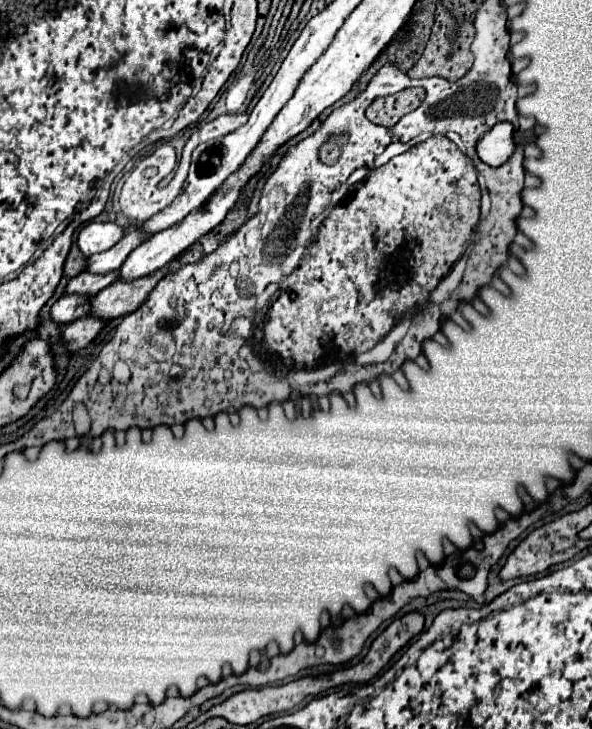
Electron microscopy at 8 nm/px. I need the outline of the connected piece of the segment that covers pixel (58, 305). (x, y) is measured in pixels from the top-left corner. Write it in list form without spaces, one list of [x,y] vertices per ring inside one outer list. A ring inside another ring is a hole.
[[[65,295],[57,299],[49,311],[51,321],[59,325],[67,325],[77,321],[79,317],[85,317],[89,311],[89,297],[79,297],[79,295]]]

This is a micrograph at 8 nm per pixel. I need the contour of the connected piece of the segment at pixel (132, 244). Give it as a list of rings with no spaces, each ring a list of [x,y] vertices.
[[[133,231],[133,233],[127,233],[127,235],[125,235],[117,245],[113,245],[111,249],[87,257],[85,271],[87,271],[87,273],[93,273],[93,275],[105,275],[105,273],[109,273],[109,271],[119,269],[119,265],[127,259],[127,255],[131,253],[131,249],[135,249],[139,243],[143,243],[143,241],[139,241],[139,237],[135,237],[135,231]]]

